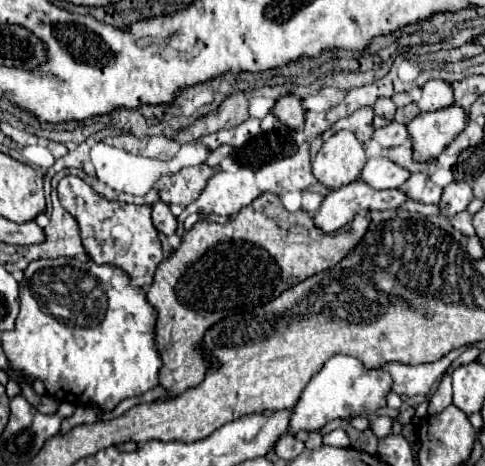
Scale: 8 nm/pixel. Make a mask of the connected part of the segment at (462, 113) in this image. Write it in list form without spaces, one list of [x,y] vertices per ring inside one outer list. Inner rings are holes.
[[[457,104],[437,112],[423,112],[409,122],[409,136],[413,140],[415,160],[433,160],[445,146],[463,132],[469,122],[469,112]]]

